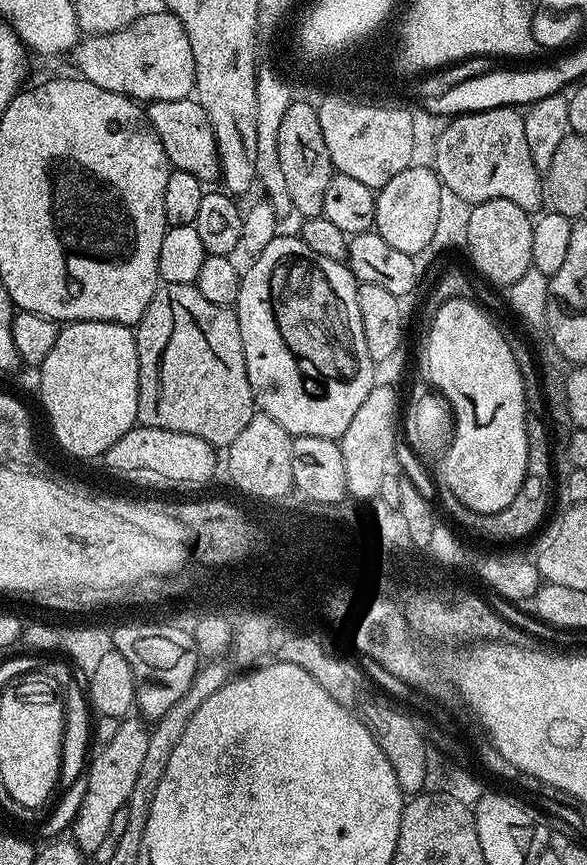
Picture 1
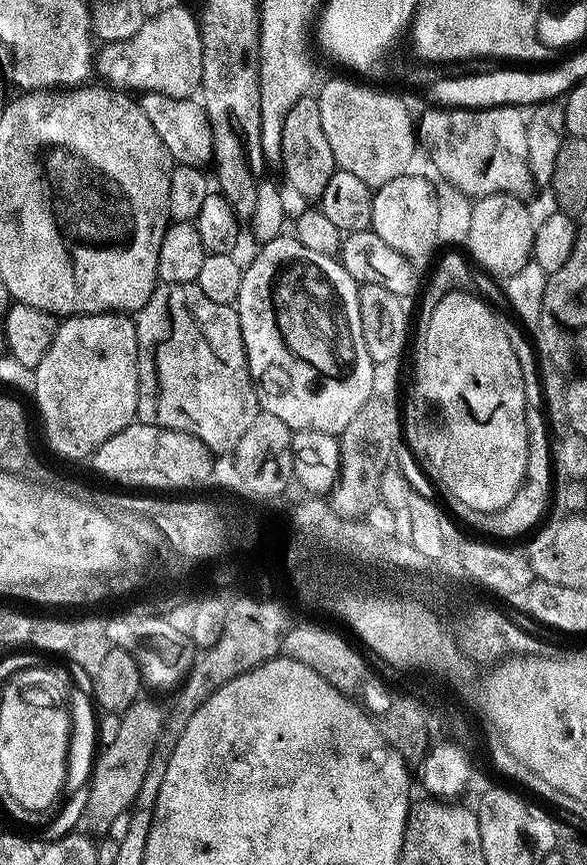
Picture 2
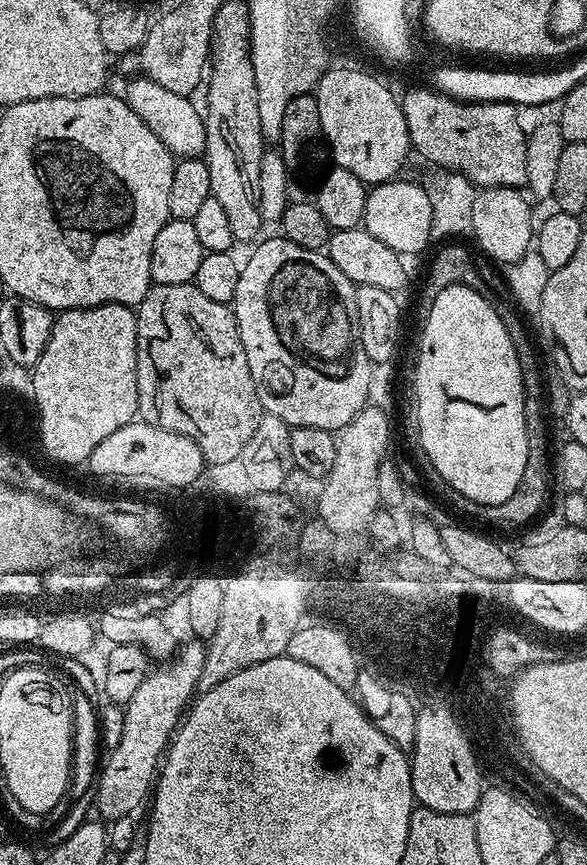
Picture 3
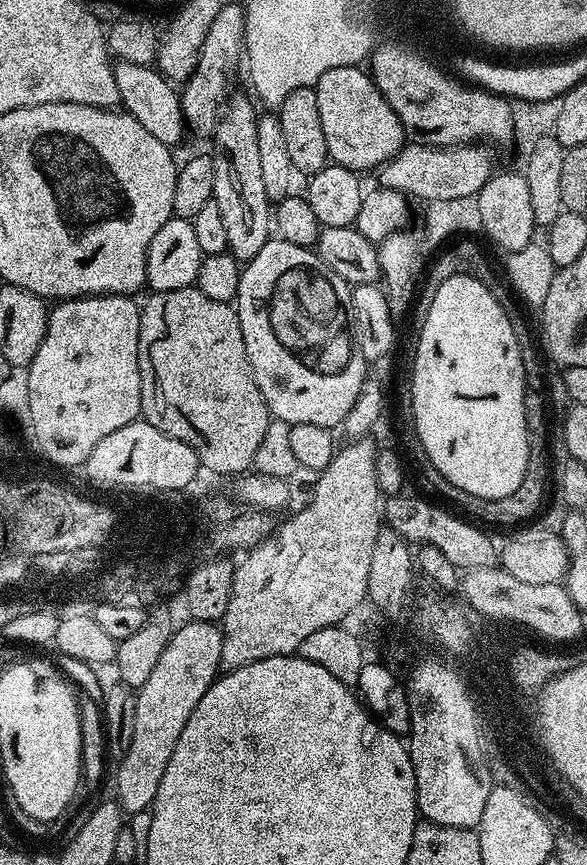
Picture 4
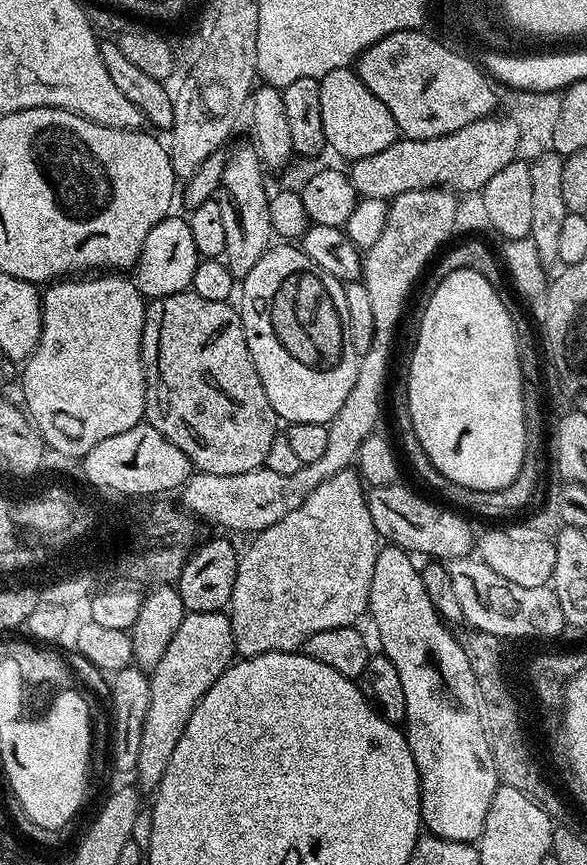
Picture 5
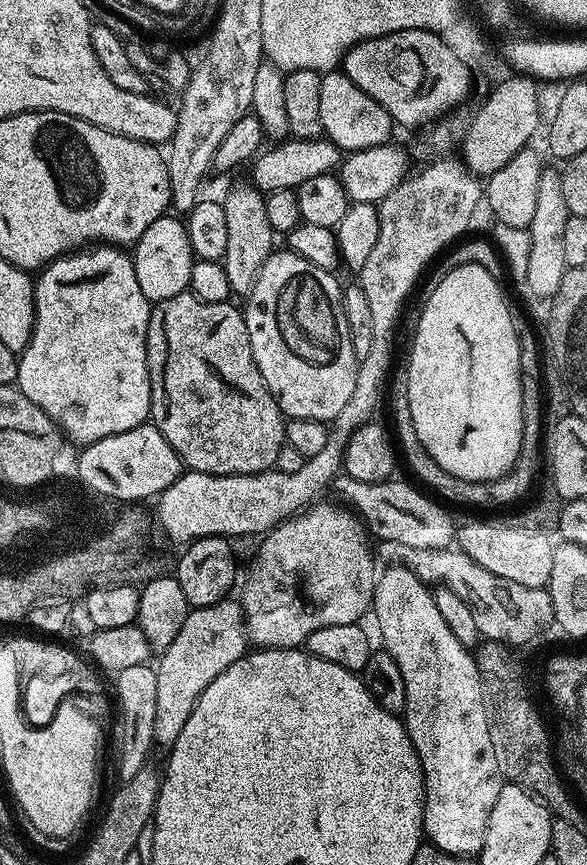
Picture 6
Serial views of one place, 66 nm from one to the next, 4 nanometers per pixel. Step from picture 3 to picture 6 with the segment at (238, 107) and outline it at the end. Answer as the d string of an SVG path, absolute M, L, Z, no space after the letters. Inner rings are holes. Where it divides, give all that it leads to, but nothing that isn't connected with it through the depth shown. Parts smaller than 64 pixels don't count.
M244 182L234 185L222 196L222 203L226 210L227 227L226 254L222 263L226 270L226 278L230 278L230 290L237 297L240 295L240 298L244 298L252 291L258 278L258 270L262 270L266 258L274 251L274 233L266 214L266 196L251 182Z

